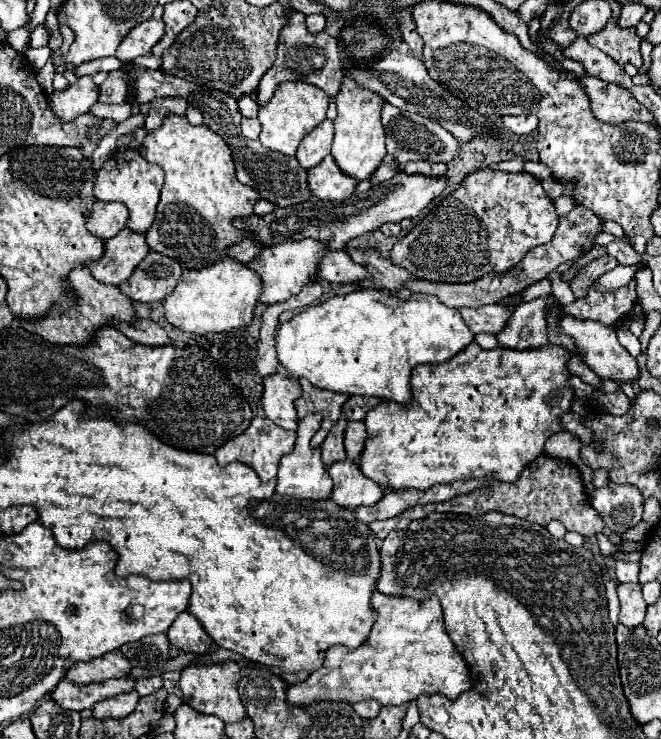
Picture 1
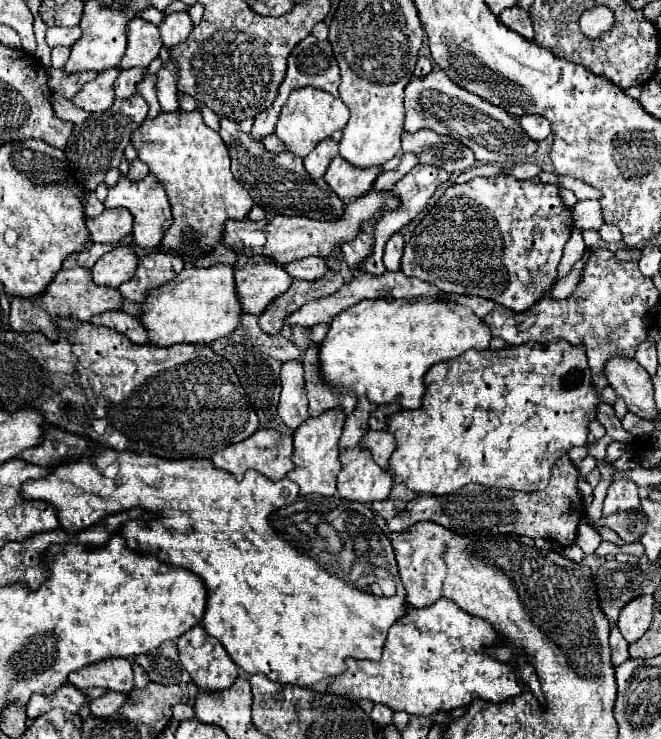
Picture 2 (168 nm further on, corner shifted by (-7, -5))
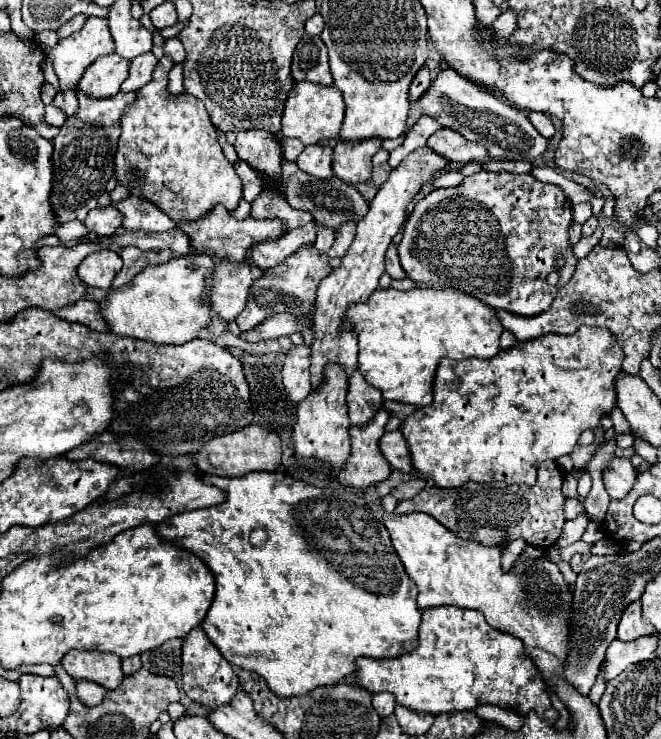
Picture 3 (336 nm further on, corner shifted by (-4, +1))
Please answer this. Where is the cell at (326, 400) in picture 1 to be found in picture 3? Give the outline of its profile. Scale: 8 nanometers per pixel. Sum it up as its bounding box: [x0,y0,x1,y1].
[311,147,449,389]

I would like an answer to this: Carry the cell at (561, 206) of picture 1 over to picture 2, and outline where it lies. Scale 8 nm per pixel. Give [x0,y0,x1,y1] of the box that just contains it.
[572,201,604,231]

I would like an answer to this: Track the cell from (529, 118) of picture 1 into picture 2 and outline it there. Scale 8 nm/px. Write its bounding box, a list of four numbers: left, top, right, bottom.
[520,115,552,141]

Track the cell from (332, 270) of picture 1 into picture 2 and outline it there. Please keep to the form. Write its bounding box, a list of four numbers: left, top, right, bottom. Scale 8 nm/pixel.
[284,257,328,279]

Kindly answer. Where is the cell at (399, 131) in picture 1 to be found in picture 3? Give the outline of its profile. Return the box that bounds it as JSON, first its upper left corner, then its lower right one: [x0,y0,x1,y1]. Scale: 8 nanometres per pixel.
[427,129,487,163]

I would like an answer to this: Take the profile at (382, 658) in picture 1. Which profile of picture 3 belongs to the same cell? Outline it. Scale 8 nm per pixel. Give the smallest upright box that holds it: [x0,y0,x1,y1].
[355,607,557,721]

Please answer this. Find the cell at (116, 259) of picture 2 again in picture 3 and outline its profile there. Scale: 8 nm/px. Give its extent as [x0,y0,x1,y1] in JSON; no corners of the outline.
[77,249,121,289]

